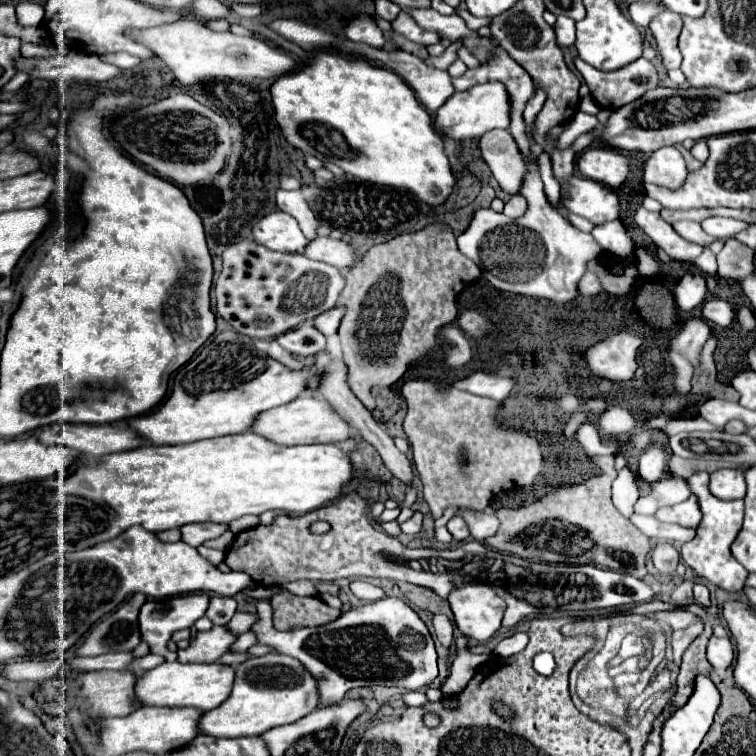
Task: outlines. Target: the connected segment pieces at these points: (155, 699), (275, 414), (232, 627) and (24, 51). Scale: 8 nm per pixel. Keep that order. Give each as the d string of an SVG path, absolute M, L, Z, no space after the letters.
M161 663L159 667L143 673L135 683L135 697L141 705L157 705L157 707L195 707L201 711L209 711L219 707L231 693L235 671L231 665L219 663Z
M301 395L287 405L273 407L265 413L259 413L251 425L251 431L257 435L275 441L277 445L305 445L305 443L343 443L351 437L349 425L331 409L323 399L313 399Z
M235 613L235 615L233 615L233 621L229 621L225 627L227 627L229 631L241 635L241 633L249 631L249 627L251 627L253 623L255 623L255 615L251 615L251 613Z
M24 43L20 48L21 55L24 57L50 57L58 54L57 50L50 45L35 45Z

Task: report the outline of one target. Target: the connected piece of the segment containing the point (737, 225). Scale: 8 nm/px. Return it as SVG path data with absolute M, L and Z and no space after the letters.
M713 217L713 235L715 237L733 237L737 235L739 231L745 231L749 225L743 223L743 221L735 221L735 219L727 219L727 217Z

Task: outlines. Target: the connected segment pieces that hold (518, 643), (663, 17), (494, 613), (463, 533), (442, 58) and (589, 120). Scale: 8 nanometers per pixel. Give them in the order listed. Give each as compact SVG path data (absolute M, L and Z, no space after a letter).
M515 633L515 635L511 635L511 637L507 637L507 639L503 639L503 641L499 641L497 643L497 647L495 647L495 655L499 655L499 657L509 657L509 655L515 655L515 653L519 653L519 651L523 651L525 649L525 645L527 645L527 633Z
M671 11L659 13L651 23L649 29L657 41L657 53L665 69L679 69L681 53L677 49L677 37L681 33L681 17Z
M454 583L455 591L449 597L449 605L455 615L455 623L459 631L471 639L477 641L487 641L495 635L495 631L501 627L501 617L503 617L503 601L499 595L495 595L493 587L487 583Z
M453 517L447 523L447 529L449 529L449 533L453 535L455 541L467 541L469 539L469 529L467 529L467 525L465 525L465 521L461 517Z
M452 43L440 56L428 57L425 60L426 65L435 67L436 69L447 70L449 66L457 60L457 47L461 47L461 45L459 45L459 43Z
M577 111L577 113L573 115L569 127L563 131L563 135L557 139L555 145L557 145L559 149L561 149L561 147L569 147L569 145L579 137L579 135L583 135L583 133L595 129L597 125L599 125L597 117L587 115L587 113L583 113L583 111Z

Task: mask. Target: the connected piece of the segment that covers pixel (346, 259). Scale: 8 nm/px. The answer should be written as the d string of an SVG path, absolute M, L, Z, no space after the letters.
M317 237L309 241L307 247L303 249L303 255L309 259L319 259L329 265L335 265L337 269L349 269L359 259L359 255L351 245L331 237Z

